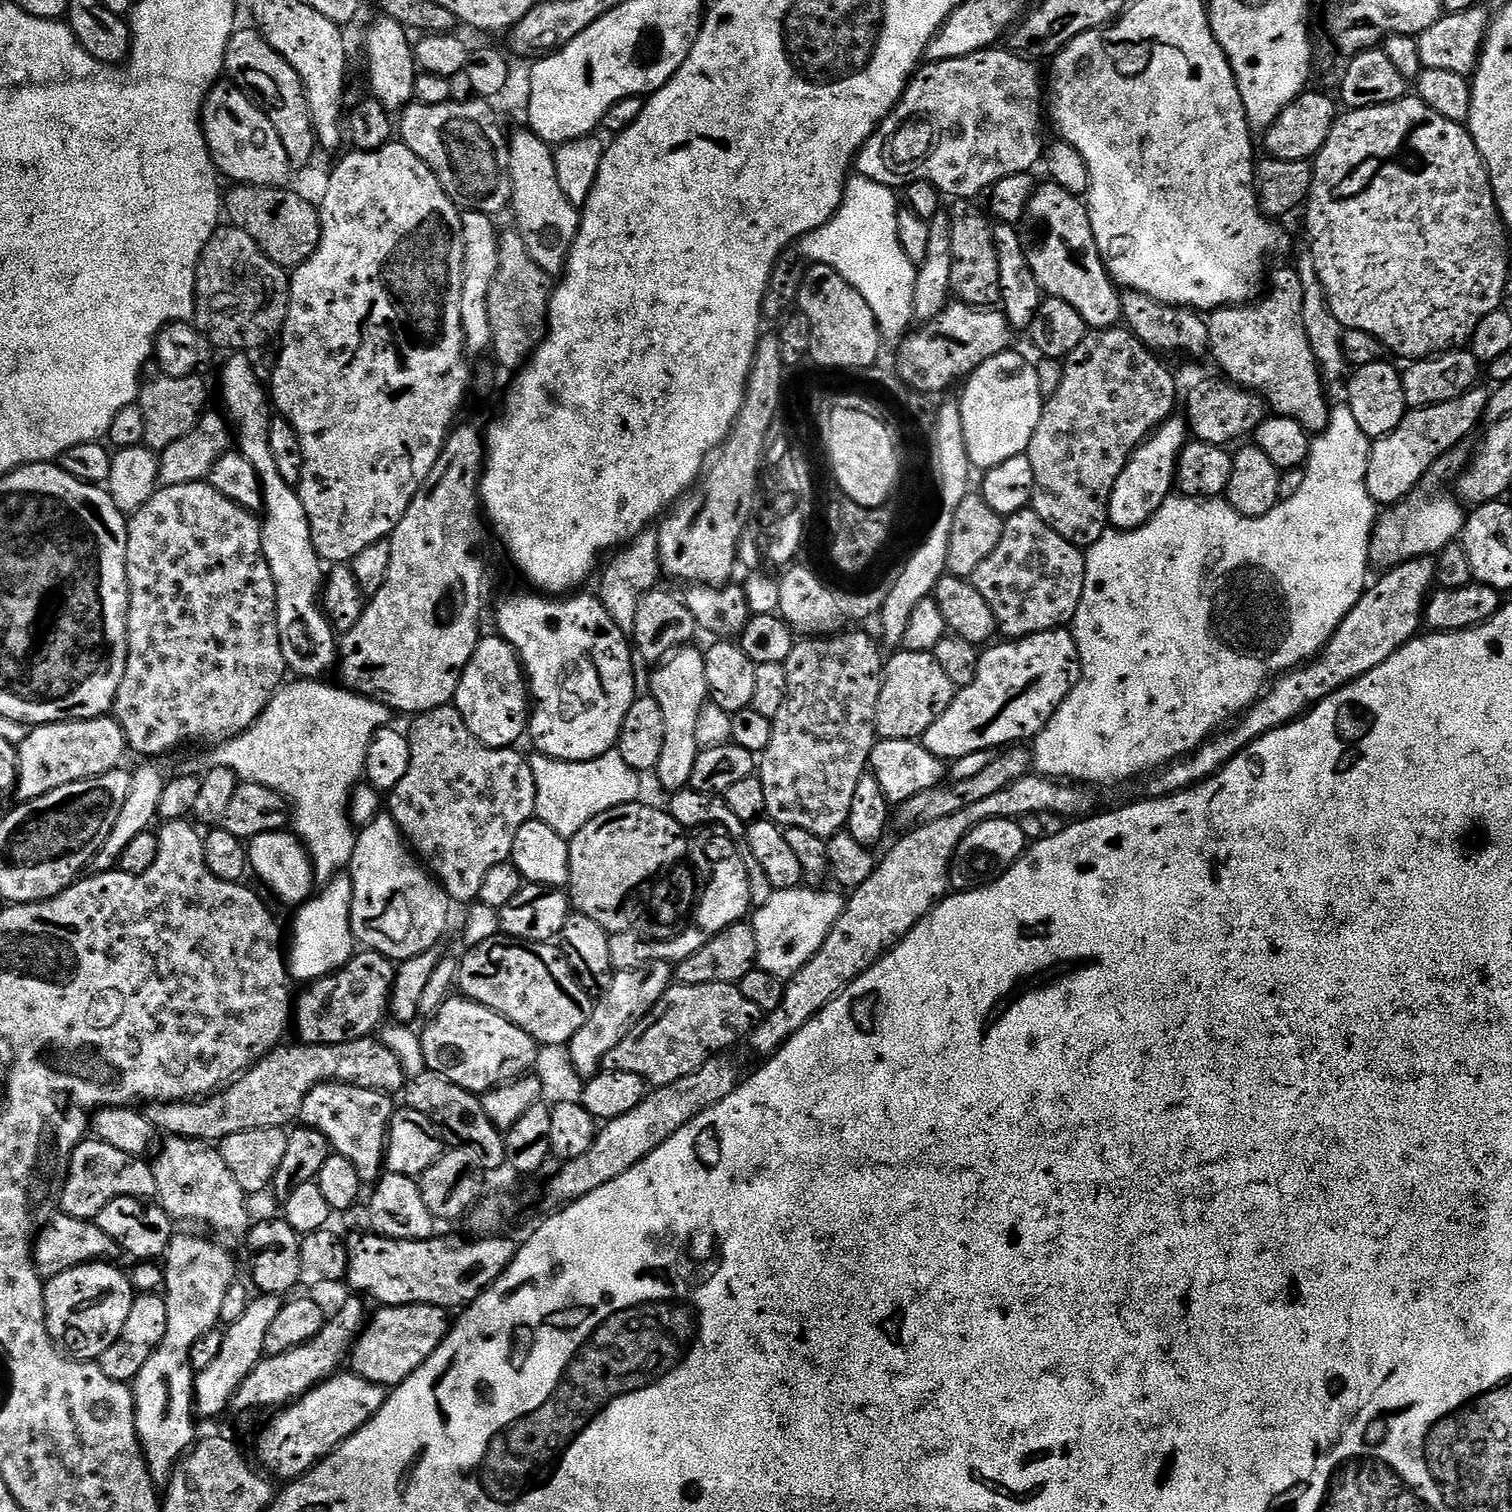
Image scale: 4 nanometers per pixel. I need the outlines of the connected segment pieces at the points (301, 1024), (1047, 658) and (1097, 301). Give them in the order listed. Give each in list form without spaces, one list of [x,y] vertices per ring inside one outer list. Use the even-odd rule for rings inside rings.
[[[357,951],[345,968],[311,981],[304,993],[294,1000],[296,1032],[309,1046],[354,1042],[363,1036],[372,1036],[375,1028],[389,1015],[388,999],[397,965],[381,952]]]
[[[1067,627],[1000,643],[1004,644],[993,643],[979,653],[974,680],[957,691],[950,706],[926,730],[923,746],[938,759],[951,762],[966,758],[966,754],[1035,741],[1080,680],[1078,646]]]
[[[1041,183],[1032,193],[1030,206],[1026,206],[1022,235],[1030,270],[1034,270],[1034,278],[1038,278],[1044,293],[1070,302],[1089,326],[1097,322],[1123,321],[1120,320],[1124,316],[1121,289],[1108,274],[1090,226],[1088,205],[1081,197],[1062,190],[1057,184]]]

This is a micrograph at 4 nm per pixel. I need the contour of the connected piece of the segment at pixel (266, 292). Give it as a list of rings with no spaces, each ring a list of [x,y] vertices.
[[[221,226],[202,250],[196,267],[196,328],[212,343],[213,349],[229,348],[227,351],[232,354],[251,353],[251,348],[260,348],[272,339],[275,341],[283,333],[290,302],[289,283],[289,273],[279,268],[246,230]]]

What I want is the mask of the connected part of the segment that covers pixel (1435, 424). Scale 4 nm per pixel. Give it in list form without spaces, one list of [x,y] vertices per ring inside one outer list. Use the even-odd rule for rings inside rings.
[[[1477,386],[1450,402],[1405,412],[1402,422],[1393,432],[1372,441],[1366,474],[1366,490],[1370,498],[1377,505],[1391,506],[1405,500],[1415,488],[1419,488],[1430,466],[1457,447],[1463,441],[1460,440],[1463,436],[1470,435],[1480,419],[1485,419],[1489,395],[1489,389]]]

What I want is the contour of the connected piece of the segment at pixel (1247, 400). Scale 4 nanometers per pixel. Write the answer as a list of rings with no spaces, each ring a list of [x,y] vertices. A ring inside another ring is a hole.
[[[1227,378],[1220,380],[1200,380],[1188,392],[1188,401],[1183,401],[1183,419],[1188,425],[1188,431],[1193,437],[1202,442],[1232,446],[1235,440],[1243,436],[1251,437],[1258,426],[1268,419],[1270,409],[1259,392],[1243,388]]]

